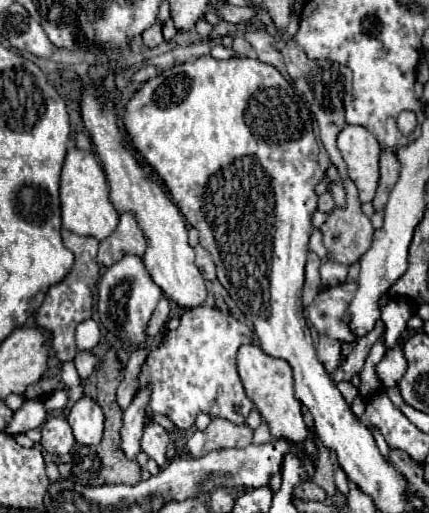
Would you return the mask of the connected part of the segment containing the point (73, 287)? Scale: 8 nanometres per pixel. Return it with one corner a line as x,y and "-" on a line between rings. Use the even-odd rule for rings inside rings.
62,230
62,240
64,240
64,246
74,254
74,270
60,284
54,284
48,290
44,304
36,312
36,324
46,332
50,332
56,356
62,362
66,362
66,360
74,360
78,352
76,340
74,340
76,326
86,318
90,318
94,310
94,288
100,278
100,268
96,264
96,252
100,242
94,236
78,236
70,230

